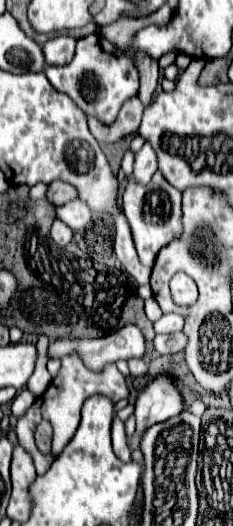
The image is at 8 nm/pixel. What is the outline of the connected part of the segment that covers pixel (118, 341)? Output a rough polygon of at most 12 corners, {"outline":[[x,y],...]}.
{"outline":[[130,325],[102,339],[56,339],[50,359],[76,353],[100,373],[108,363],[146,355]]}

